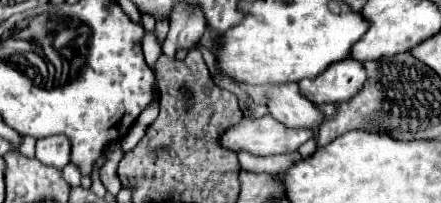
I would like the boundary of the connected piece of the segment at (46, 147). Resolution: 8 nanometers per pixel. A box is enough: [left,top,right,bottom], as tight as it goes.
[37,136,69,168]

